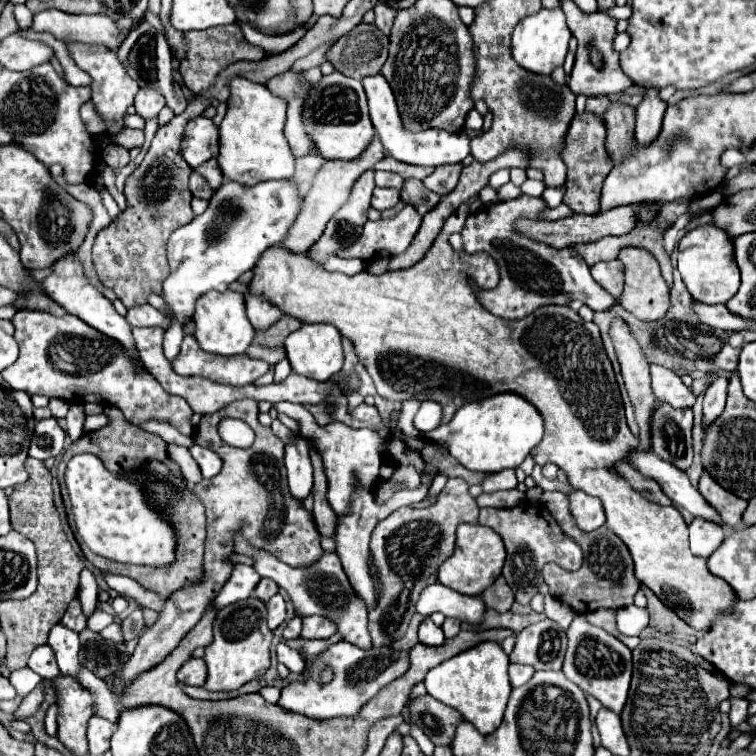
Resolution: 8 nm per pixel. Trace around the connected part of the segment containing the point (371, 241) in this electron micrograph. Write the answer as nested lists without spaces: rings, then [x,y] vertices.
[[[405,205],[405,209],[393,219],[367,221],[361,237],[349,249],[341,249],[339,257],[359,257],[367,261],[383,249],[391,255],[399,255],[413,241],[421,227],[421,219],[423,217],[415,207]]]

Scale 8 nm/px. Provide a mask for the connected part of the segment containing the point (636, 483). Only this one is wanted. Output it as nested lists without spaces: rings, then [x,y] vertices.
[[[621,461],[621,463],[615,463],[615,469],[617,469],[617,473],[619,473],[635,491],[639,491],[645,499],[655,501],[655,503],[659,503],[659,505],[671,505],[671,499],[661,491],[661,487],[657,485],[657,481],[653,481],[651,477],[643,475],[641,471],[637,471],[633,465]]]

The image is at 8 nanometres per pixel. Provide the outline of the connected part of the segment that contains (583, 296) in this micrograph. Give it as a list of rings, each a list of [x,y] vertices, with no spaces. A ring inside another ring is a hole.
[[[521,195],[509,201],[497,201],[483,205],[477,213],[469,215],[461,231],[465,251],[489,253],[501,271],[501,281],[495,289],[479,289],[475,283],[473,293],[477,301],[493,315],[503,319],[523,319],[535,309],[545,305],[569,305],[573,299],[581,299],[593,311],[609,309],[615,299],[595,283],[589,265],[579,257],[575,245],[555,249],[547,243],[529,239],[517,231],[517,219],[539,219],[539,215],[549,209],[543,197]]]

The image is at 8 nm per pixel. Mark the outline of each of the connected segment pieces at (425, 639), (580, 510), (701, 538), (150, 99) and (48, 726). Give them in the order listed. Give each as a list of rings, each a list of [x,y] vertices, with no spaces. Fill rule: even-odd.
[[[429,617],[419,625],[419,641],[423,645],[441,645],[445,641],[441,627],[437,627]]]
[[[573,491],[569,495],[569,501],[571,501],[571,513],[583,531],[595,531],[605,523],[603,503],[597,497],[585,495],[583,491]]]
[[[693,519],[689,525],[691,553],[697,557],[709,557],[725,539],[725,529],[719,523]]]
[[[149,87],[145,89],[139,89],[137,97],[135,97],[135,109],[137,109],[137,115],[143,117],[145,121],[147,119],[153,119],[159,115],[159,111],[165,107],[165,97]]]
[[[55,703],[48,708],[45,716],[45,730],[53,737],[57,737],[57,715],[59,715],[59,708]]]

